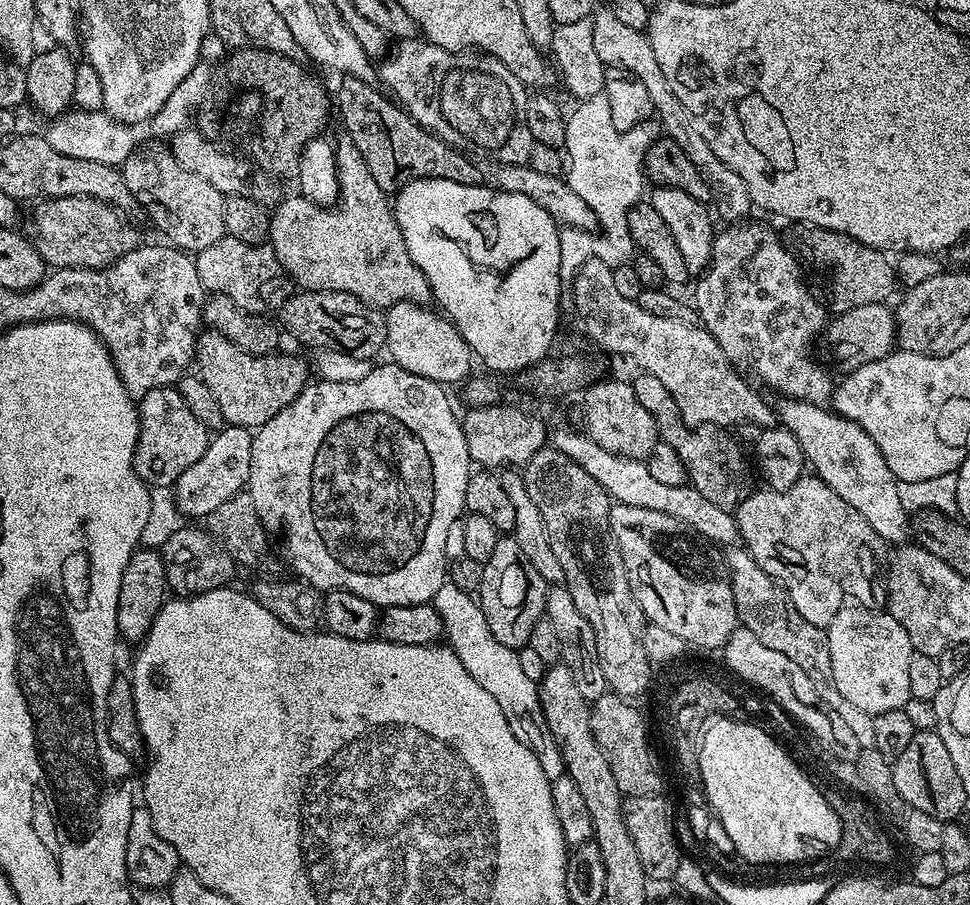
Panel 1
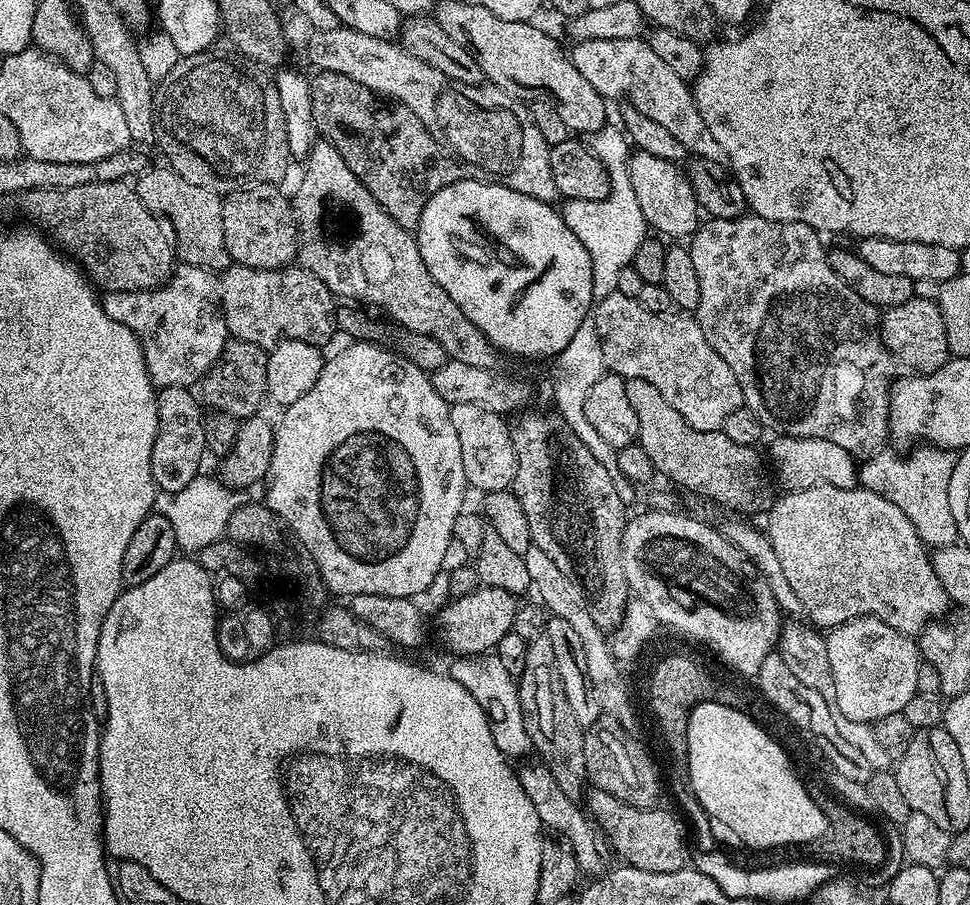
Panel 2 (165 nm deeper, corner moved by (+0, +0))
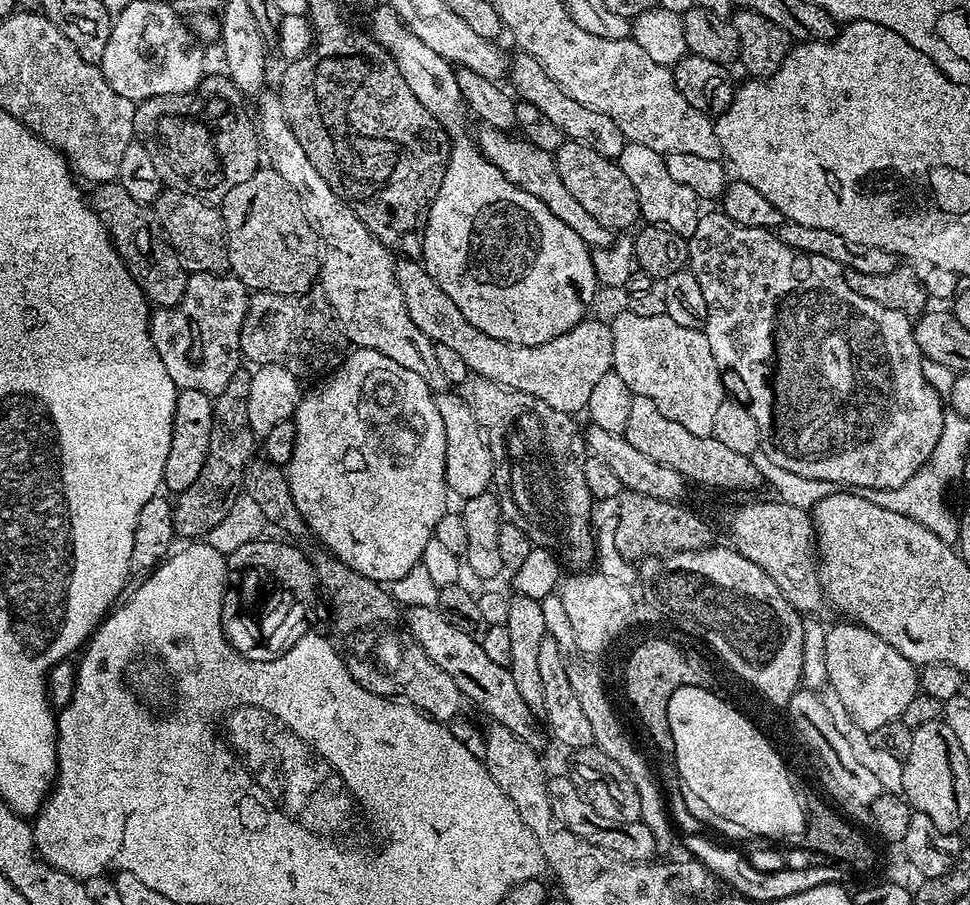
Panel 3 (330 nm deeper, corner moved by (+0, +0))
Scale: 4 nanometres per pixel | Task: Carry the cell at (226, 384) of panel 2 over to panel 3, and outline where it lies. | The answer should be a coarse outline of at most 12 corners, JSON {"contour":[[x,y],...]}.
{"contour":[[241,370],[212,401],[202,474],[175,497],[177,537],[204,538],[244,486],[258,438]]}

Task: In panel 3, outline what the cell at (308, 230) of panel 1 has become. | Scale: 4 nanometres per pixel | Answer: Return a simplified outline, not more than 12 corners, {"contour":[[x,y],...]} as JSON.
{"contour":[[416,258],[396,260],[410,322],[473,377],[583,413],[614,362],[585,318],[538,346],[466,322]]}

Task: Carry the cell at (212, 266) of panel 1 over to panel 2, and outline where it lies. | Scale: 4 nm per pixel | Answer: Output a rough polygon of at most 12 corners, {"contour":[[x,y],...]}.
{"contour":[[300,266],[219,277],[229,337],[324,346],[338,304]]}

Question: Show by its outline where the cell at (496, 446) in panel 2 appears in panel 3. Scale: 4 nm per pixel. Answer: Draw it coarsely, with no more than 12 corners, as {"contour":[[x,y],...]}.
{"contour":[[459,391],[436,396],[453,497],[489,491],[492,447]]}

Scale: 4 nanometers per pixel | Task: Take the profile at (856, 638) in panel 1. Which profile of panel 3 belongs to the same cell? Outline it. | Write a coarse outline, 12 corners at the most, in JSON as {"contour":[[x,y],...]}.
{"contour":[[855,622],[826,634],[827,687],[872,733],[918,694],[918,668]]}

